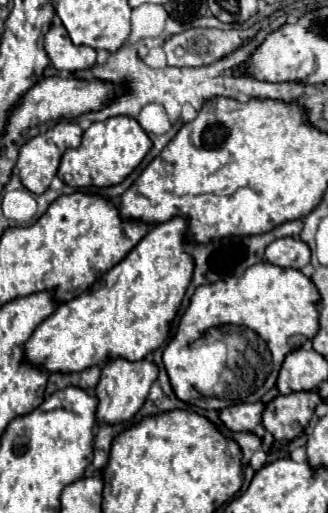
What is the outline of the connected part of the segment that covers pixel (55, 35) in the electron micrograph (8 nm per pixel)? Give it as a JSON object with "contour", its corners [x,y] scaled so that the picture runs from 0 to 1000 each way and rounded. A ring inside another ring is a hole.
{"contour":[[[165,49],[146,60],[140,103],[177,138],[250,138],[293,123],[293,99],[262,88],[226,88],[189,49]]]}

